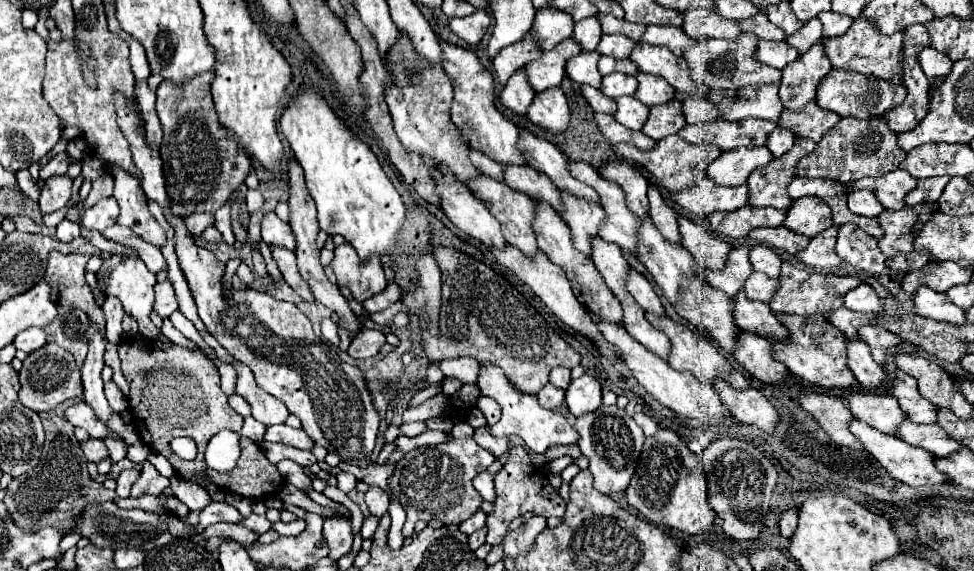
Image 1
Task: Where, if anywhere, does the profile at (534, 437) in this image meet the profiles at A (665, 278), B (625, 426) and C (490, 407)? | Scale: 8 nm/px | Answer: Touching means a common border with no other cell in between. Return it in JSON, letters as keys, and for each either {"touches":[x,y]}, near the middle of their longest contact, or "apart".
{"A":"apart","B":{"touches":[575,430]},"C":{"touches":[496,403]}}

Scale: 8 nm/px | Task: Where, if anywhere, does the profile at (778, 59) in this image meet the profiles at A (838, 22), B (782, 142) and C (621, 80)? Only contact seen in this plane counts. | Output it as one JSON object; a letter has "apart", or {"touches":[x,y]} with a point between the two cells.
{"A":"apart","B":"apart","C":"apart"}

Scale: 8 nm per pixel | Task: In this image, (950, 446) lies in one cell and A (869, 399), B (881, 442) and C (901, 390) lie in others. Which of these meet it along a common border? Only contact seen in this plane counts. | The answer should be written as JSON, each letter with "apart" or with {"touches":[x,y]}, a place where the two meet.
{"A":{"touches":[899,425]},"B":{"touches":[915,445]},"C":{"touches":[919,423]}}

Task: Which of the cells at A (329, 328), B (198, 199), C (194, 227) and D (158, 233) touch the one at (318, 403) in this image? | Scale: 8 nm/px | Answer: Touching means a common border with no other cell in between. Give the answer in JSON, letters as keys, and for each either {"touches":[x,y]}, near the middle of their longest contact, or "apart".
{"A":{"touches":[326,340]},"B":{"touches":[165,186]},"C":{"touches":[188,229]},"D":{"touches":[142,189]}}

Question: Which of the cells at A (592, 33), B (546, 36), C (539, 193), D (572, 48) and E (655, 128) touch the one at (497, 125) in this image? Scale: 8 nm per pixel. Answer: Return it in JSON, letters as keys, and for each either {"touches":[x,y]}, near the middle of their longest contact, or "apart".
{"A":"apart","B":"apart","C":{"touches":[514,164]},"D":"apart","E":"apart"}

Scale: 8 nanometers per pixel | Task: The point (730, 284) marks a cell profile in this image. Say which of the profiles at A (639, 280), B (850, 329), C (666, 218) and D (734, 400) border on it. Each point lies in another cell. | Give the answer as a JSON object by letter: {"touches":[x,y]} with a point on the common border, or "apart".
{"A":"apart","B":"apart","C":"apart","D":"apart"}

